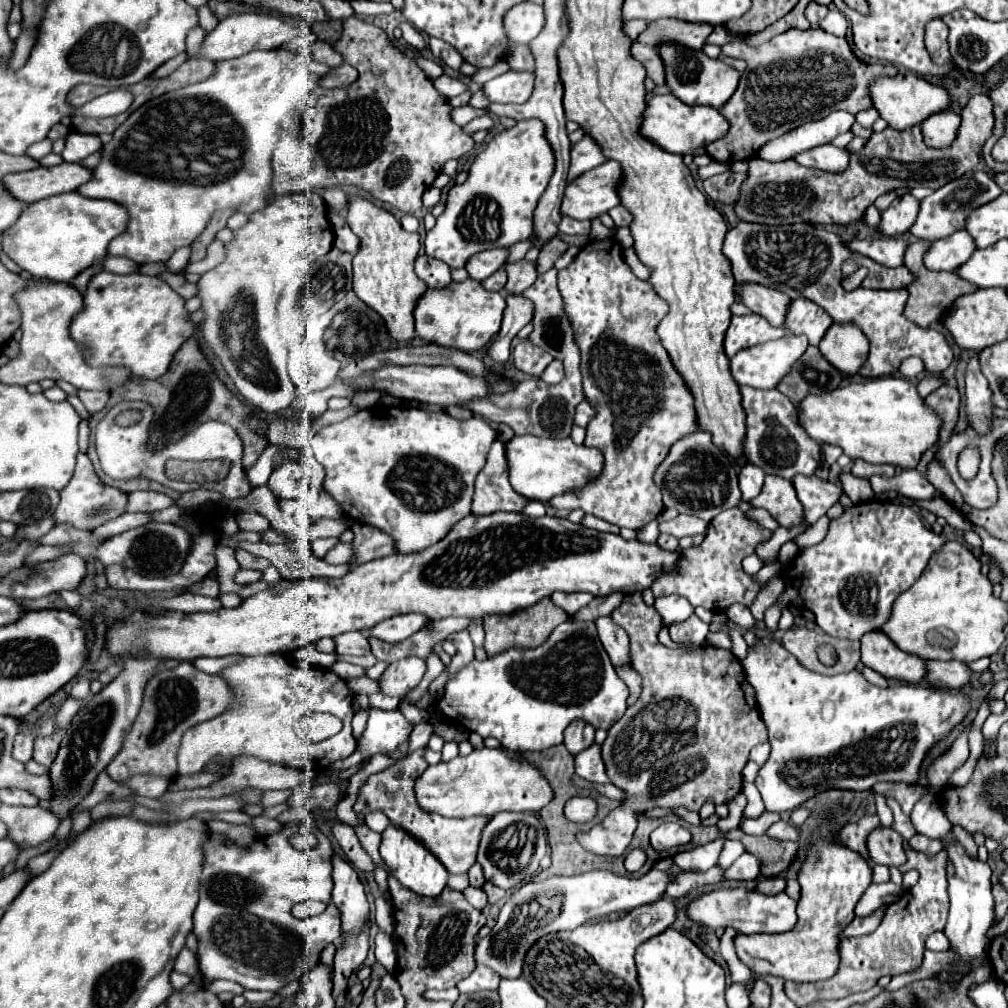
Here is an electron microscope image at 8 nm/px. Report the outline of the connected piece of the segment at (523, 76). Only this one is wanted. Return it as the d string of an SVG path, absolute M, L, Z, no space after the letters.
M507 71L487 81L483 93L491 103L525 103L533 93L533 73Z

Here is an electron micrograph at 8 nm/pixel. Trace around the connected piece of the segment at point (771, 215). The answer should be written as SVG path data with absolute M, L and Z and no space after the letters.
M975 95L969 99L967 107L961 111L961 129L957 135L957 141L953 147L949 149L929 149L923 139L921 139L921 129L919 125L914 125L905 129L905 131L897 131L887 127L881 133L873 133L871 139L867 141L867 145L851 155L851 163L847 173L839 173L839 175L831 175L831 173L821 173L819 169L809 169L799 165L797 161L789 159L789 161L763 161L761 157L753 157L749 159L749 177L745 179L745 185L741 187L741 197L735 205L735 213L741 221L749 221L749 223L765 223L765 225L793 225L793 223L851 223L863 217L865 209L869 205L873 205L873 201L883 195L889 193L893 189L899 187L931 187L931 189L939 189L945 183L969 173L977 163L979 163L979 153L983 143L993 135L993 125L995 125L995 117L993 117L993 101L989 95Z

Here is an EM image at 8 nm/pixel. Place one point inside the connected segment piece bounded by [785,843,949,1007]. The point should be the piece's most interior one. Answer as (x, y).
(897, 946)

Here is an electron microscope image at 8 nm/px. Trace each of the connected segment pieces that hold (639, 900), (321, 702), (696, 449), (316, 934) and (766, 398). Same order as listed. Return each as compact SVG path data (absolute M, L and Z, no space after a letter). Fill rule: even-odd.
M597 869L571 877L551 877L541 883L527 883L513 897L507 899L489 937L477 939L475 963L493 969L503 979L517 979L523 975L523 961L527 951L543 935L575 929L583 923L593 923L595 917L607 913L629 911L653 903L665 893L671 879L673 877L669 873L659 869L651 869L639 879L623 877L607 869Z
M263 655L263 657L245 657L241 663L225 669L221 675L241 693L239 707L223 713L221 717L195 725L183 735L177 755L179 775L197 775L209 763L229 767L231 761L237 759L239 755L257 757L273 765L304 771L314 770L317 767L323 769L329 763L341 759L341 737L343 737L343 757L353 753L355 749L355 739L351 733L353 691L347 687L345 679L337 677L329 669L307 668L306 663L303 664L295 659L291 663L283 655ZM309 711L327 711L331 715L337 715L343 721L343 729L321 743L301 741L299 721L301 715Z
M701 429L671 445L669 455L655 469L653 481L663 493L665 507L675 507L679 513L695 515L707 523L721 511L737 507L741 501L741 489L737 487L739 479L733 459L711 441L711 433Z
M283 825L281 831L259 837L253 845L241 847L233 843L223 833L211 833L205 841L205 865L201 871L201 887L199 887L199 903L193 913L193 933L199 939L197 961L199 971L207 981L229 979L239 983L245 989L261 989L261 991L277 991L293 979L301 979L301 973L311 969L321 951L329 943L339 941L341 933L341 915L337 907L331 903L331 871L333 871L333 847L331 841L315 827L315 825ZM293 833L313 833L317 837L317 847L311 851L299 851L291 847L289 837ZM307 899L327 903L327 909L309 919L297 919L293 915L293 905L303 903Z
M741 385L741 399L745 411L745 455L755 465L761 465L765 473L793 479L793 473L813 475L821 463L821 447L811 439L797 421L795 405L777 389L761 391L747 385Z

